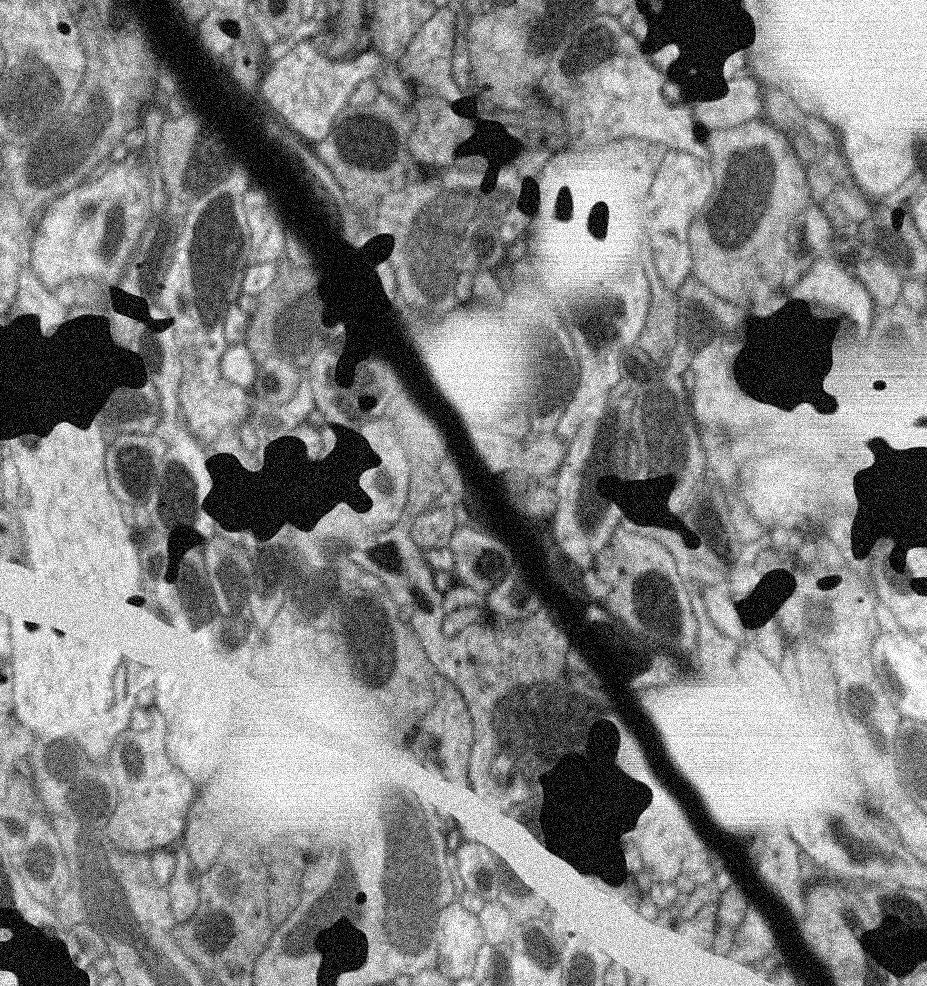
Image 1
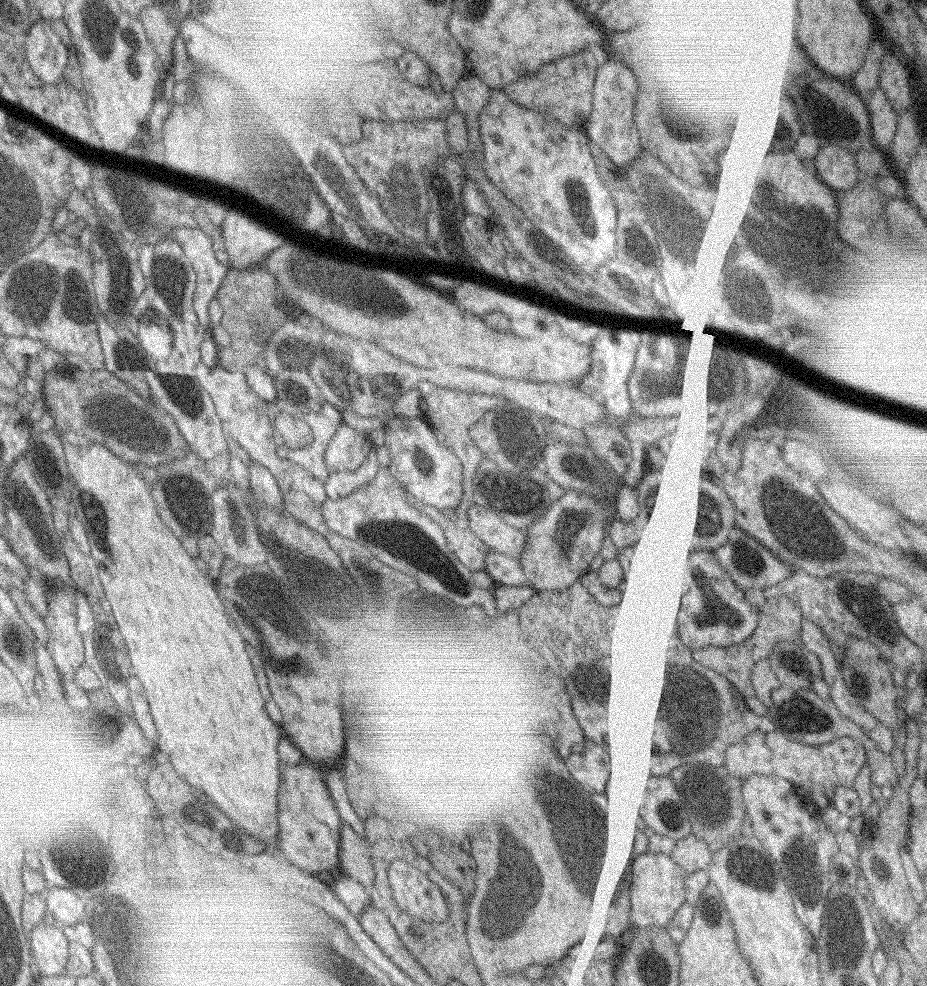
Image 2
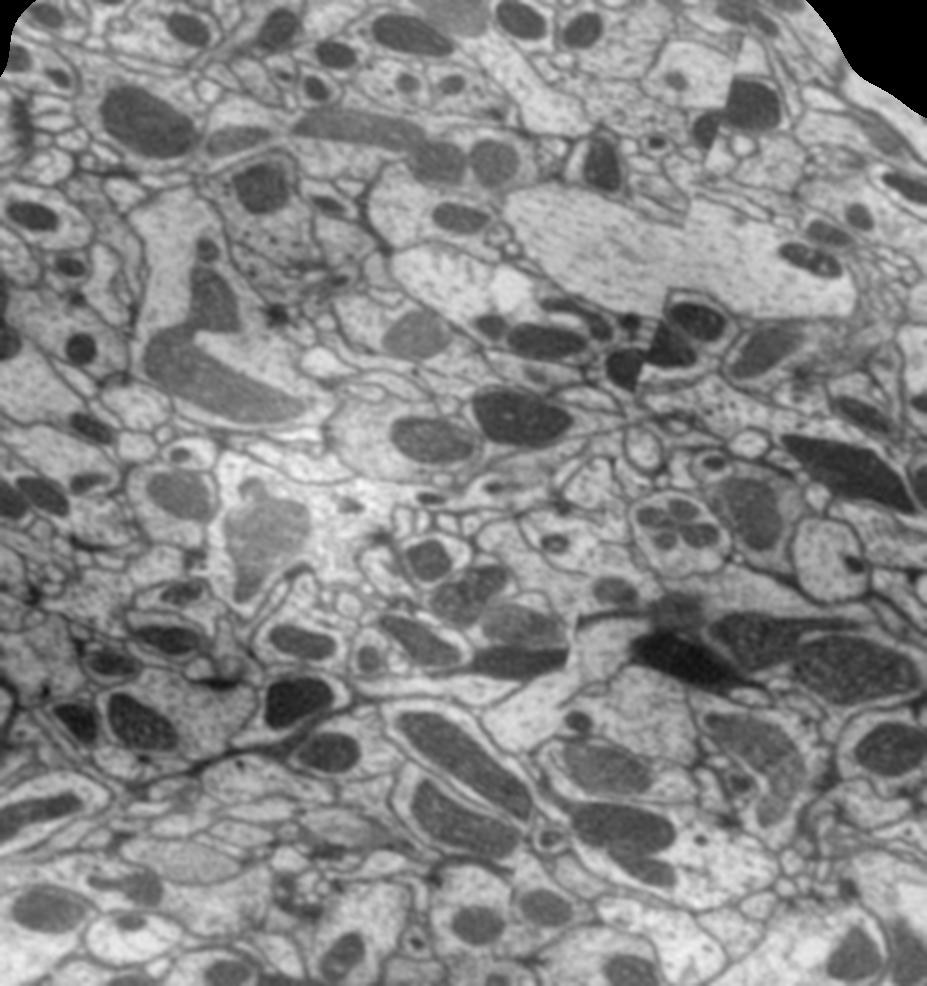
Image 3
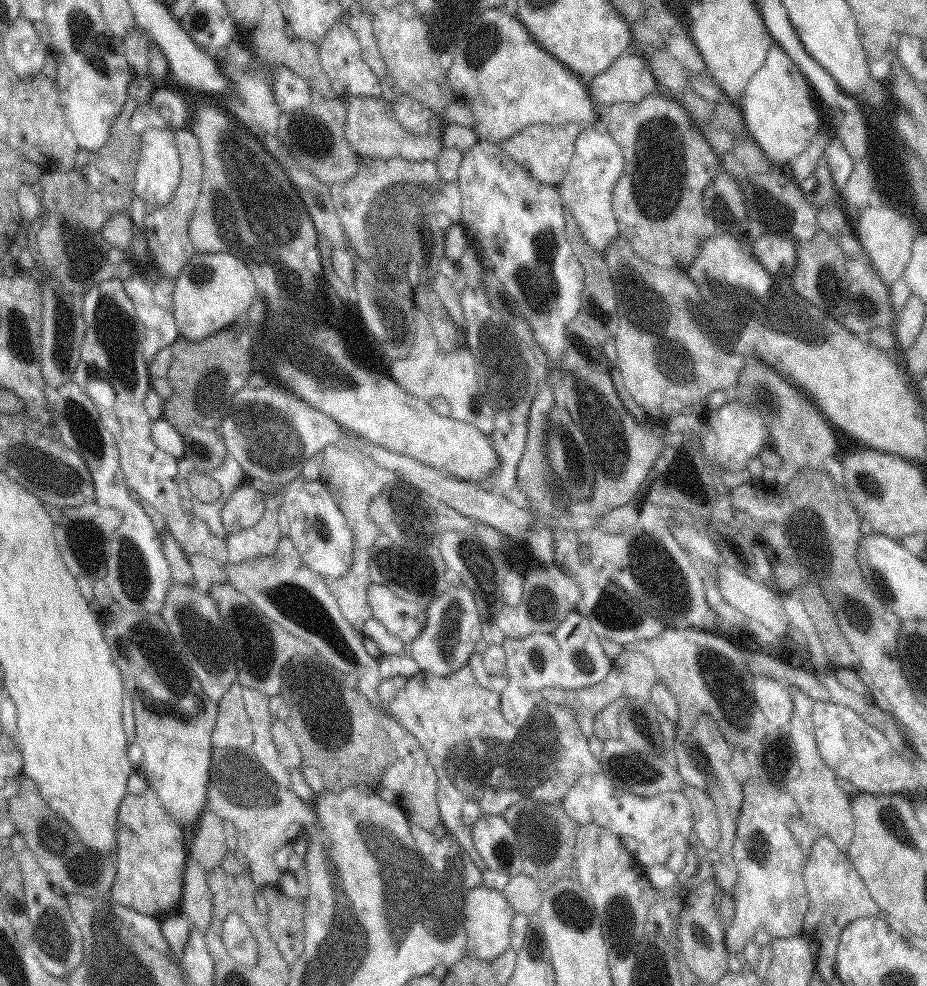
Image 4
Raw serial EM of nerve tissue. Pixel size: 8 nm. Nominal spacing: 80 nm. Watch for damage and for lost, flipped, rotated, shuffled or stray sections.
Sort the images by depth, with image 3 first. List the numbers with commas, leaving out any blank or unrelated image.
3, 1, 4, 2

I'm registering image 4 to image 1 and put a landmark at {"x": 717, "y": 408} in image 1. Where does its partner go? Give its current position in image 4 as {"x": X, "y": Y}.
{"x": 650, "y": 399}

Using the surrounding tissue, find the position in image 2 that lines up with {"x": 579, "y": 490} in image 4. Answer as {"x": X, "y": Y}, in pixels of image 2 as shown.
{"x": 718, "y": 389}

